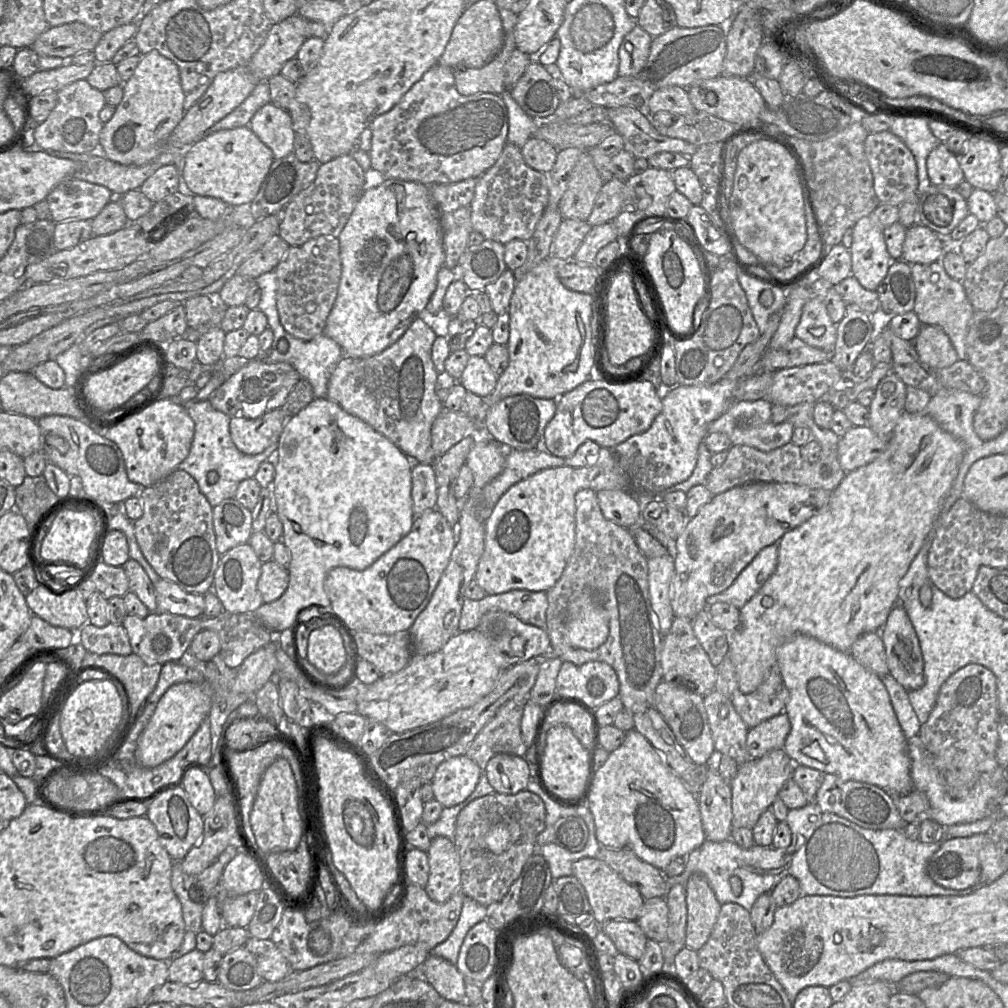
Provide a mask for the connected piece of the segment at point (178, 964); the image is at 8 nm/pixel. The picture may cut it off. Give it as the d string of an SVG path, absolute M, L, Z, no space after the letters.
M196 948L185 955L174 956L169 961L169 981L195 984L204 977L204 953Z

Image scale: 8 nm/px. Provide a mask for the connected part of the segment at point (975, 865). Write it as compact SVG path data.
M988 833L944 840L926 865L928 876L949 889L977 886L980 877L979 852L991 838Z

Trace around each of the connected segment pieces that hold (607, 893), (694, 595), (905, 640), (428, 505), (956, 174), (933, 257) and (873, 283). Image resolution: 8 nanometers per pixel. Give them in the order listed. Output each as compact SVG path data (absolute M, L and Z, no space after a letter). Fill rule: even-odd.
M582 858L572 865L573 875L584 887L592 908L595 925L613 919L636 920L640 917L645 899L637 888L626 882L608 864L598 858Z
M755 482L751 484L736 486L717 495L713 495L711 500L703 505L693 518L688 519L683 531L675 540L677 555L674 558L675 575L672 579L670 597L671 606L675 617L684 617L693 620L700 611L707 608L707 599L710 596L721 593L730 587L738 575L742 572L742 570L754 559L754 557L761 551L761 549L773 543L778 543L785 533L798 527L813 515L815 515L819 510L827 505L831 493L832 491L801 486L792 483Z
M897 602L881 629L890 674L906 691L925 683L919 639L904 606Z
M413 463L411 495L415 517L436 509L437 484L433 464Z
M940 142L928 155L927 172L931 184L957 189L964 180L964 174L958 162L958 156Z
M915 223L906 231L902 260L909 264L929 264L940 261L945 251L942 236L921 223Z
M870 216L853 226L851 274L867 290L876 291L893 261L886 247L883 227Z

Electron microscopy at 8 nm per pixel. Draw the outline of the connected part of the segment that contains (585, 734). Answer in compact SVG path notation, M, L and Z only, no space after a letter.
M558 704L552 709L539 740L535 742L536 749L540 754L545 746L547 732L557 725L569 727L589 754L593 751L597 733L597 725L593 715L574 704Z

